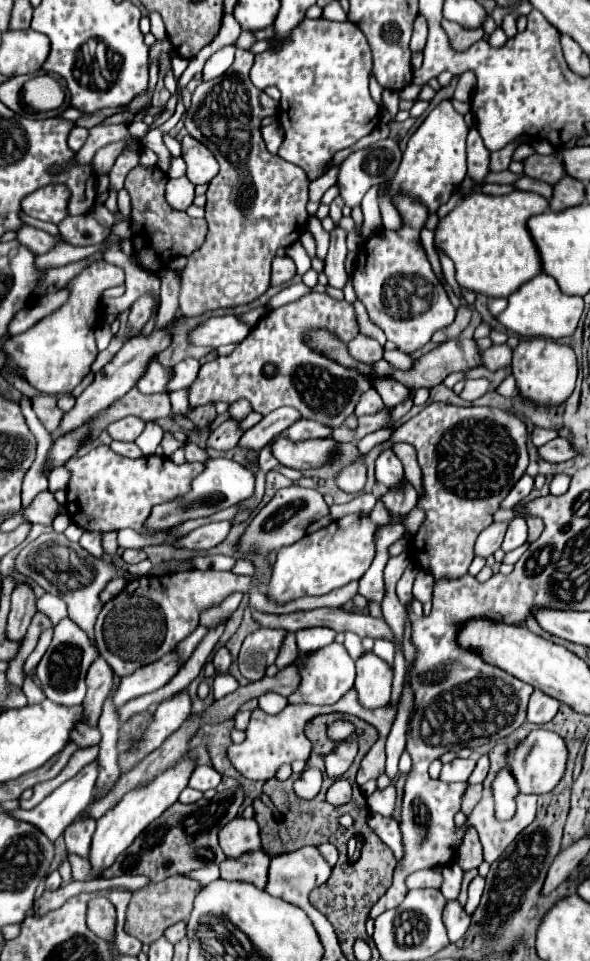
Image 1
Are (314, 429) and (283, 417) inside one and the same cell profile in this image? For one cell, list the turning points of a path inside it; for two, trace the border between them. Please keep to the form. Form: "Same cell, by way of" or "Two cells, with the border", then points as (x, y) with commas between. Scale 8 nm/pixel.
Two cells, with the border (285, 433), (285, 431), (290, 426), (292, 426), (292, 424), (295, 424), (296, 422), (298, 422), (298, 420), (300, 420), (300, 418), (303, 417)

